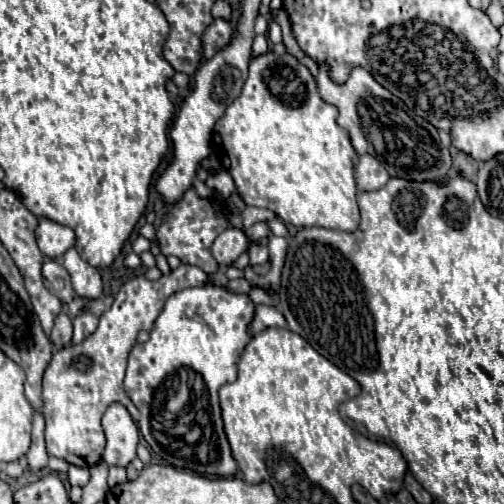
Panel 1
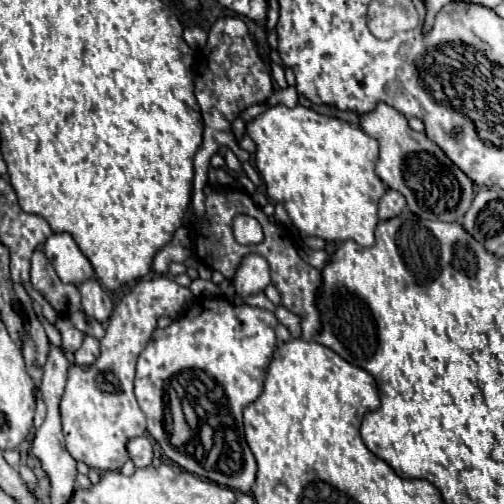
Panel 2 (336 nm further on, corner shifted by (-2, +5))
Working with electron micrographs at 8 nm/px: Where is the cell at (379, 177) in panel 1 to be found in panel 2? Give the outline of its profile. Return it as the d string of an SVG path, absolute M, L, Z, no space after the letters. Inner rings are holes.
M389 188L379 202L379 218L381 220L391 220L391 218L399 216L405 210L405 206L407 206L405 196Z

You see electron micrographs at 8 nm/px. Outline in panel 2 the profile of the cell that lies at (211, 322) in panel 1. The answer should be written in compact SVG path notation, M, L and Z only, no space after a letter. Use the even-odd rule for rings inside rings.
M201 298L191 308L189 316L181 316L167 328L157 328L153 332L151 342L137 360L135 396L147 416L147 432L159 442L167 458L201 478L229 486L237 492L249 492L253 488L257 464L245 442L243 408L255 402L263 392L265 374L277 346L277 324L273 312L253 306L233 306L223 298ZM185 412L191 416L181 418Z

